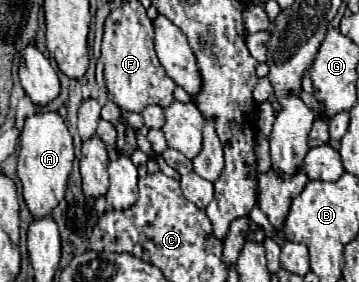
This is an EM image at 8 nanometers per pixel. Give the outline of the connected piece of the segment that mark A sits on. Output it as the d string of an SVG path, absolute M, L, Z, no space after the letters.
M39 109L35 115L25 119L21 137L19 137L19 163L17 175L23 185L23 197L33 213L33 217L47 217L51 215L53 207L67 189L67 179L73 167L73 141L67 131L65 119L57 111Z

